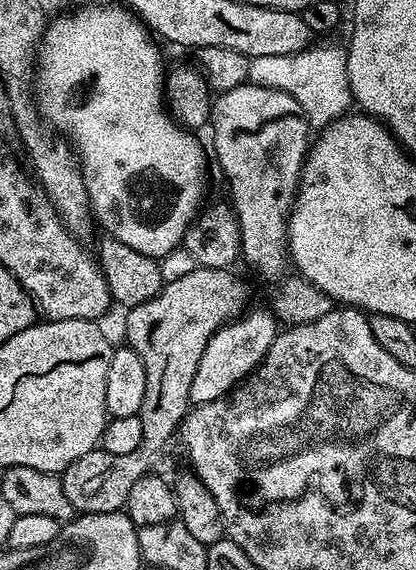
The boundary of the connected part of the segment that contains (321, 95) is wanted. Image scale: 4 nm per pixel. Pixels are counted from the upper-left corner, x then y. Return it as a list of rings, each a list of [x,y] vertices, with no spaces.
[[[314,44],[294,54],[283,56],[285,59],[285,88],[299,104],[309,120],[310,127],[324,128],[335,118],[350,109],[353,94],[349,91],[345,50],[337,46],[320,46]]]

